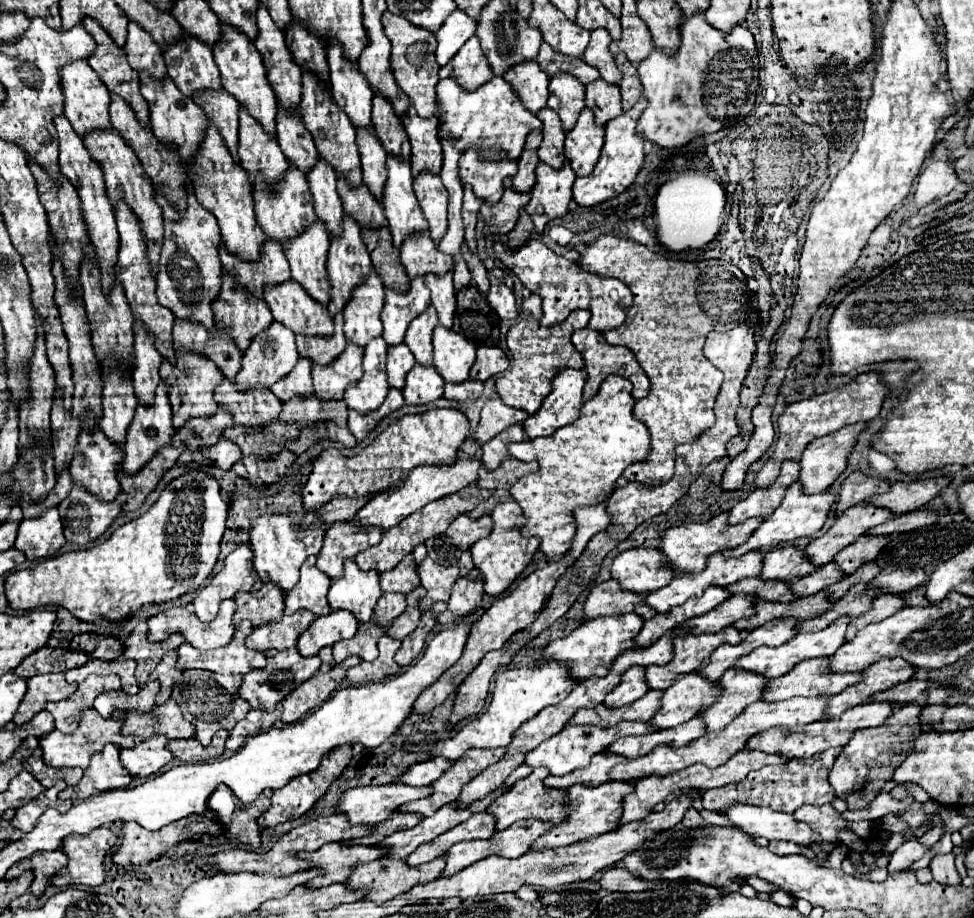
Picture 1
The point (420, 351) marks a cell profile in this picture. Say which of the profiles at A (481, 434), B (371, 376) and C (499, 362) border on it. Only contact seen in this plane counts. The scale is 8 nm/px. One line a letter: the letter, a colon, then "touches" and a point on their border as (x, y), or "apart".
A: apart
B: apart
C: apart

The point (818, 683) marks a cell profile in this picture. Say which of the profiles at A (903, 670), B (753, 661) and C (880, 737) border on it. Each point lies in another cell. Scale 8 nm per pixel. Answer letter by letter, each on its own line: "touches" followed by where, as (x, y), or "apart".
A: touches (848, 686)
B: touches (795, 665)
C: apart

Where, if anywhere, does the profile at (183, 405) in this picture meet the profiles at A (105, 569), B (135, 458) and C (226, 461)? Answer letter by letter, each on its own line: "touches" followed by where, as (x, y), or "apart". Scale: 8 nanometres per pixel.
A: apart
B: touches (169, 403)
C: apart

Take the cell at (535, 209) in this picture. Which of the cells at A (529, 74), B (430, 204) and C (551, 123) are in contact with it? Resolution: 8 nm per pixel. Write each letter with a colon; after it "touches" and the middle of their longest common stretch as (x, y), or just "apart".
A: apart
B: apart
C: touches (552, 166)

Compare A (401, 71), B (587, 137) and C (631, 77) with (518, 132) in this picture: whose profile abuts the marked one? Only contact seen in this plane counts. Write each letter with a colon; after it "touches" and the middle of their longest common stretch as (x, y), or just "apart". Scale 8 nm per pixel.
A: touches (436, 96)
B: apart
C: apart

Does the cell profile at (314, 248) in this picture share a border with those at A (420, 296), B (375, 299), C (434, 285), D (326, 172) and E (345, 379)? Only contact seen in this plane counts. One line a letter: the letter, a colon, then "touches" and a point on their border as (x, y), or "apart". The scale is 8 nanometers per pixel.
A: apart
B: apart
C: apart
D: touches (325, 225)
E: apart

